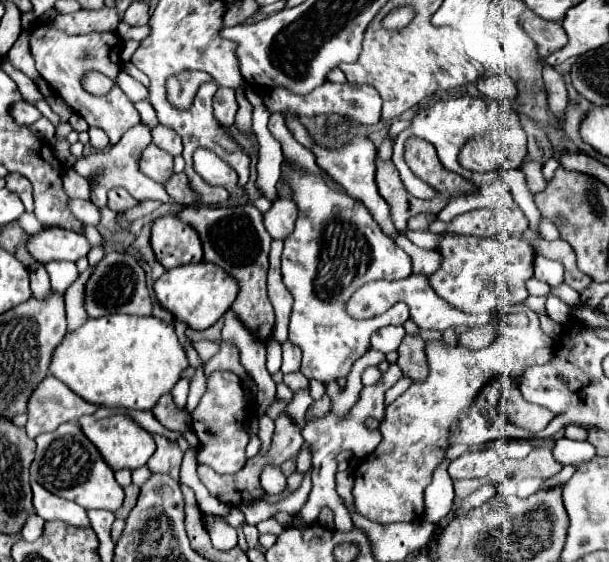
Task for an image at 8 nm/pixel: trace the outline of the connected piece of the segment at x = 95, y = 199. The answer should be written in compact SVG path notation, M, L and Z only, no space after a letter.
M139 122L135 124L135 128L129 128L123 138L119 140L119 144L113 144L107 152L99 152L99 154L91 154L91 156L83 156L73 168L77 174L81 176L91 176L93 172L99 174L99 182L97 182L97 188L91 192L91 202L97 206L97 208L105 208L107 206L107 192L109 188L113 186L123 186L135 200L143 202L143 200L159 200L159 202L173 202L167 192L163 190L161 184L155 184L155 180L143 176L139 172L139 156L143 152L143 148L151 142L151 132L149 132L149 126Z

